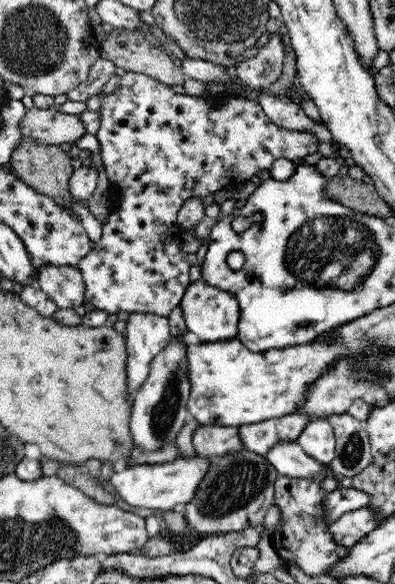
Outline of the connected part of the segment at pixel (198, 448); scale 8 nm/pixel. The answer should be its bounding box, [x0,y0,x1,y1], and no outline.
[192,426,244,458]

